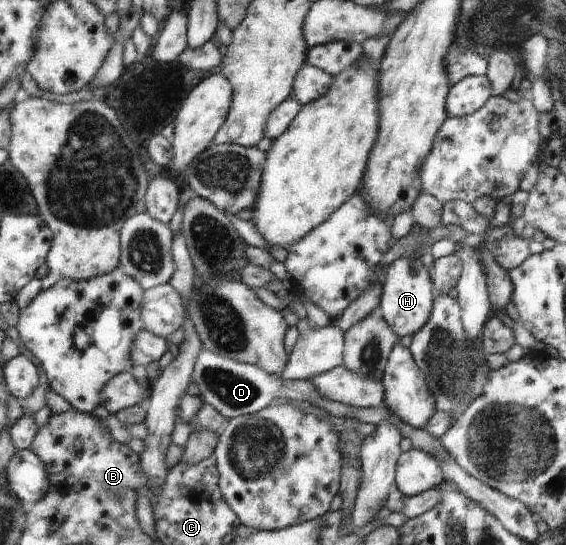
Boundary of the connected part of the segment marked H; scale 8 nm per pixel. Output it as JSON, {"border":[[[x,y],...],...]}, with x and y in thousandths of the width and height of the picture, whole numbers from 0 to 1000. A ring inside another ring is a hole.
{"border":[[[712,470],[687,486],[675,514],[675,539],[668,572],[705,620],[714,615],[719,618],[733,615],[761,585],[763,560],[769,556],[761,539],[767,525],[758,506],[756,490],[740,473],[730,475]]]}

